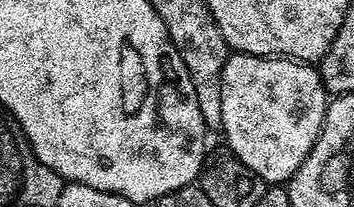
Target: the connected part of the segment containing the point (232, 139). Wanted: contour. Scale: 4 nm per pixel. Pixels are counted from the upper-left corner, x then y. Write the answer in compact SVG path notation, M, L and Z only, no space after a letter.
M240 53L230 54L229 59L225 62L225 68L221 74L221 88L223 89L223 121L220 130L225 131L225 139L228 150L235 153L235 157L239 157L239 161L243 161L243 165L247 165L247 169L251 169L266 184L281 185L292 179L293 175L299 168L301 163L311 153L311 149L317 140L317 134L321 132L321 126L325 120L325 109L327 106L327 92L325 86L321 83L321 72L316 66L310 65L305 61L296 59L287 59L284 57L270 57L267 55L243 55Z

